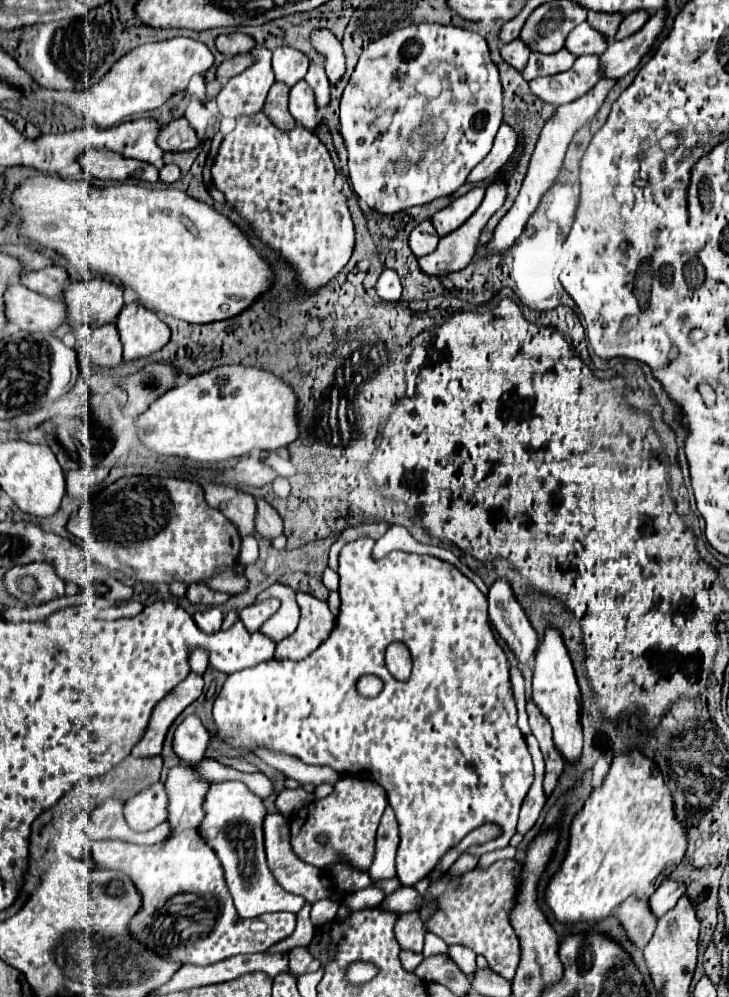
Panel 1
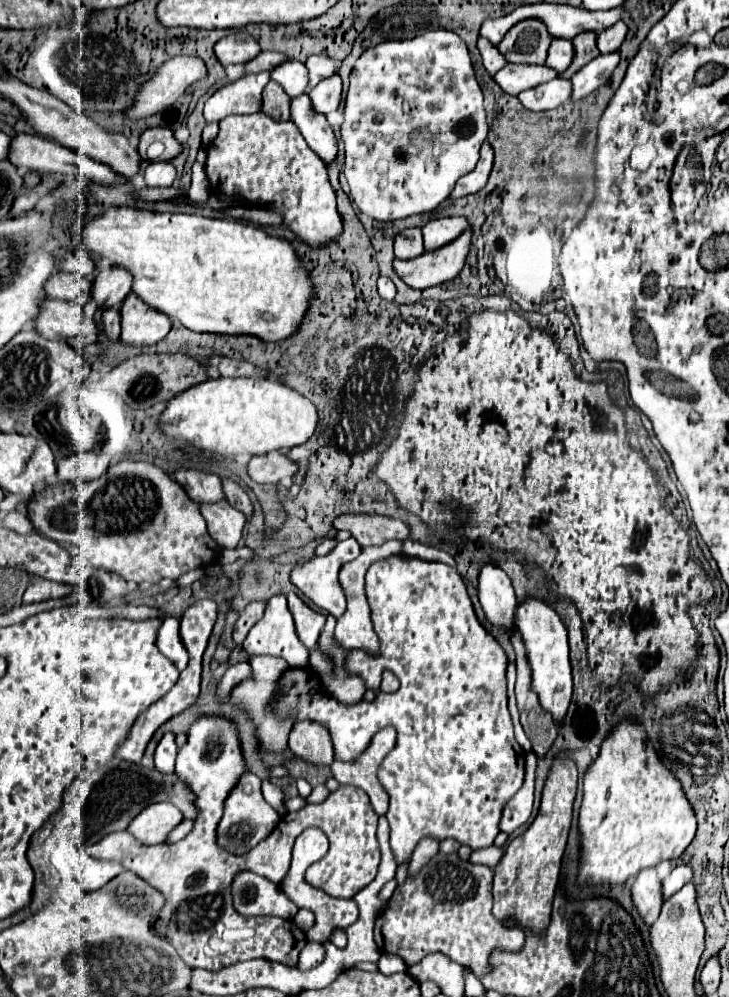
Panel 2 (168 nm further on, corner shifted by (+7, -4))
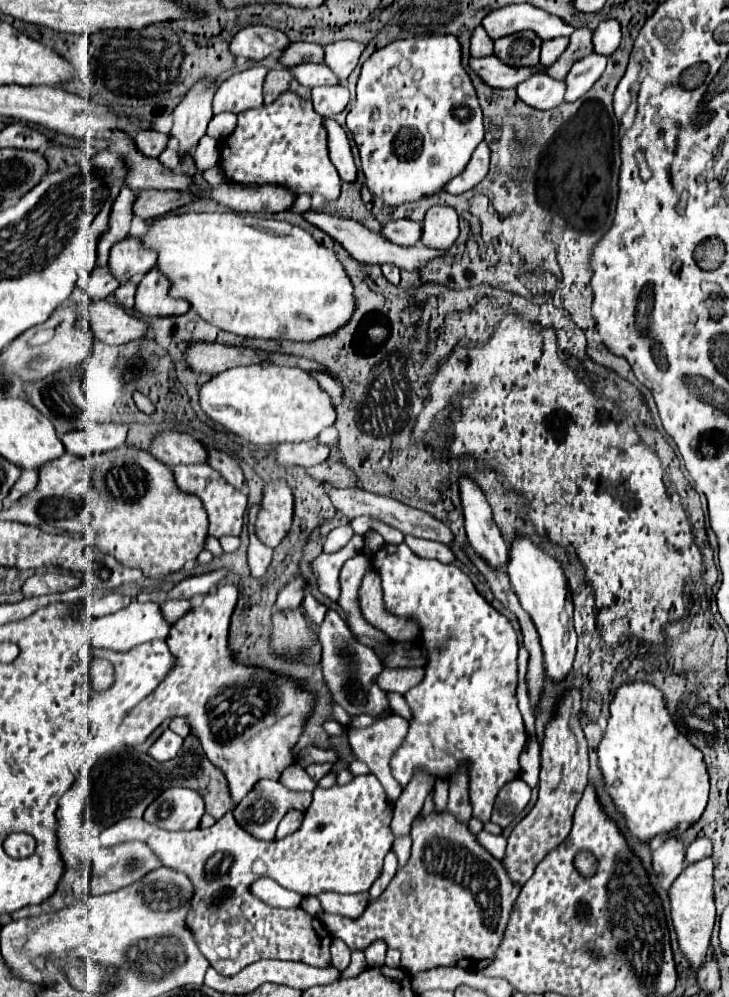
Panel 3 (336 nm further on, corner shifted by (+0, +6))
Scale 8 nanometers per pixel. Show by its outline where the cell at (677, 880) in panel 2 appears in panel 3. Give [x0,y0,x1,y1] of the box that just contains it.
[687,836,713,862]

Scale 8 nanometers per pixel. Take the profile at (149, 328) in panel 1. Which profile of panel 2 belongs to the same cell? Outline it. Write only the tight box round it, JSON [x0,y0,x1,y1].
[122,294,170,346]

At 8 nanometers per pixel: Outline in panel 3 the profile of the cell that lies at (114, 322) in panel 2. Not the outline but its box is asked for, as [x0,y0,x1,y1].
[115,282,137,312]

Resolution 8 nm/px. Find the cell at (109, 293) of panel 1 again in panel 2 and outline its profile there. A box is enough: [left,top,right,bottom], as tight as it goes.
[90,268,132,308]

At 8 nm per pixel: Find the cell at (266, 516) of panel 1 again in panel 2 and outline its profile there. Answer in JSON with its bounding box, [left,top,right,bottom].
[224,480,252,518]

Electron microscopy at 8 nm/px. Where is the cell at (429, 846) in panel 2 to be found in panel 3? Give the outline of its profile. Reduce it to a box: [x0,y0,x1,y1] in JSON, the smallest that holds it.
[435,780,449,812]

